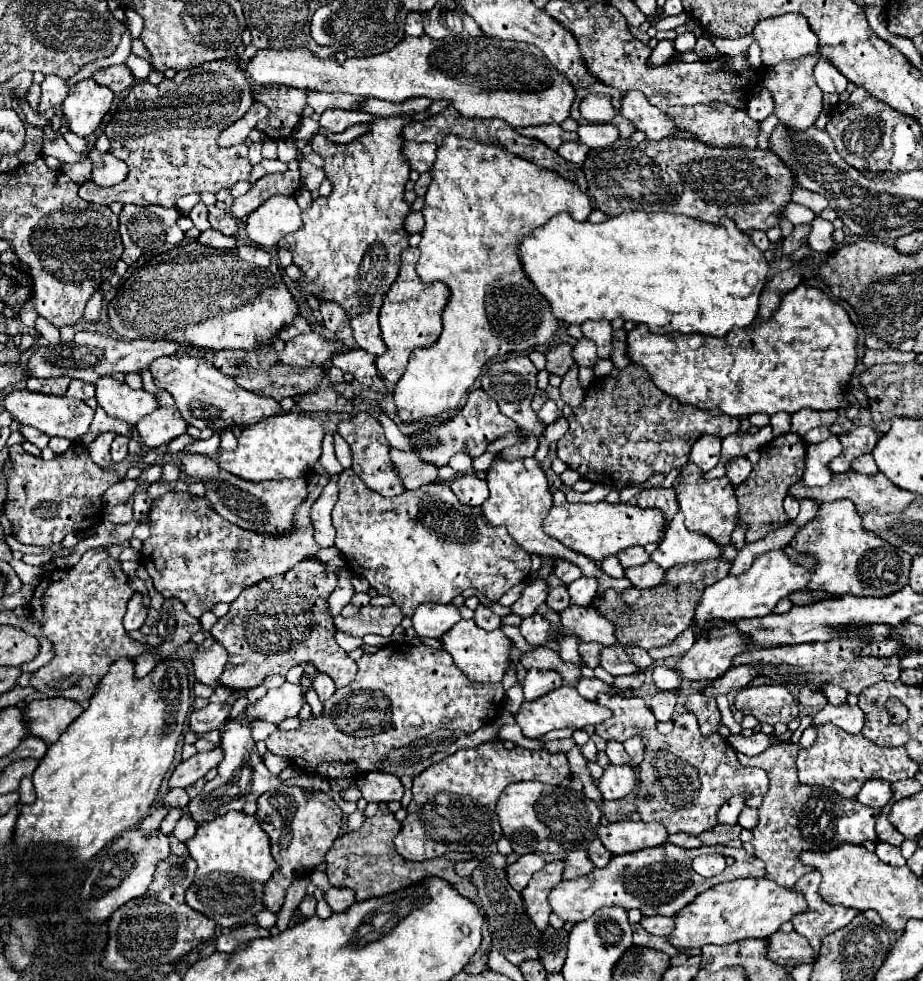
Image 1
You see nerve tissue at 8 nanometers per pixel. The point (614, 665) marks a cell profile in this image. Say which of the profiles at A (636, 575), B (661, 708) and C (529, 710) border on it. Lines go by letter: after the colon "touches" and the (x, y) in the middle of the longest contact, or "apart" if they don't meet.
A: apart
B: apart
C: apart

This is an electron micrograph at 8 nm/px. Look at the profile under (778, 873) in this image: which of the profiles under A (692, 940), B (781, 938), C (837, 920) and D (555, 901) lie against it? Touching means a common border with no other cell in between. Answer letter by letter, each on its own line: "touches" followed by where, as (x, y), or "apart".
A: touches (778, 884)
B: apart
C: touches (801, 878)
D: touches (762, 862)

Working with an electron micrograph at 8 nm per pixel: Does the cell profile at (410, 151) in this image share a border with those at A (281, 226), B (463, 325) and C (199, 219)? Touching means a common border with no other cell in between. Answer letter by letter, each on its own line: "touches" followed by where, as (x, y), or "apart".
A: apart
B: touches (434, 159)
C: apart

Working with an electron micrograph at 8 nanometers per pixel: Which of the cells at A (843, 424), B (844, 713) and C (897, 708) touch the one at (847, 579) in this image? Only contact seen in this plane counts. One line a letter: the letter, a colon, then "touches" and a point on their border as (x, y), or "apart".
A: apart
B: apart
C: apart

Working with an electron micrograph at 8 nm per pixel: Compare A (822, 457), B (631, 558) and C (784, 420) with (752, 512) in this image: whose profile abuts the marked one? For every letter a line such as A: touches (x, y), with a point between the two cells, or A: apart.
A: touches (805, 462)
B: apart
C: touches (781, 434)

